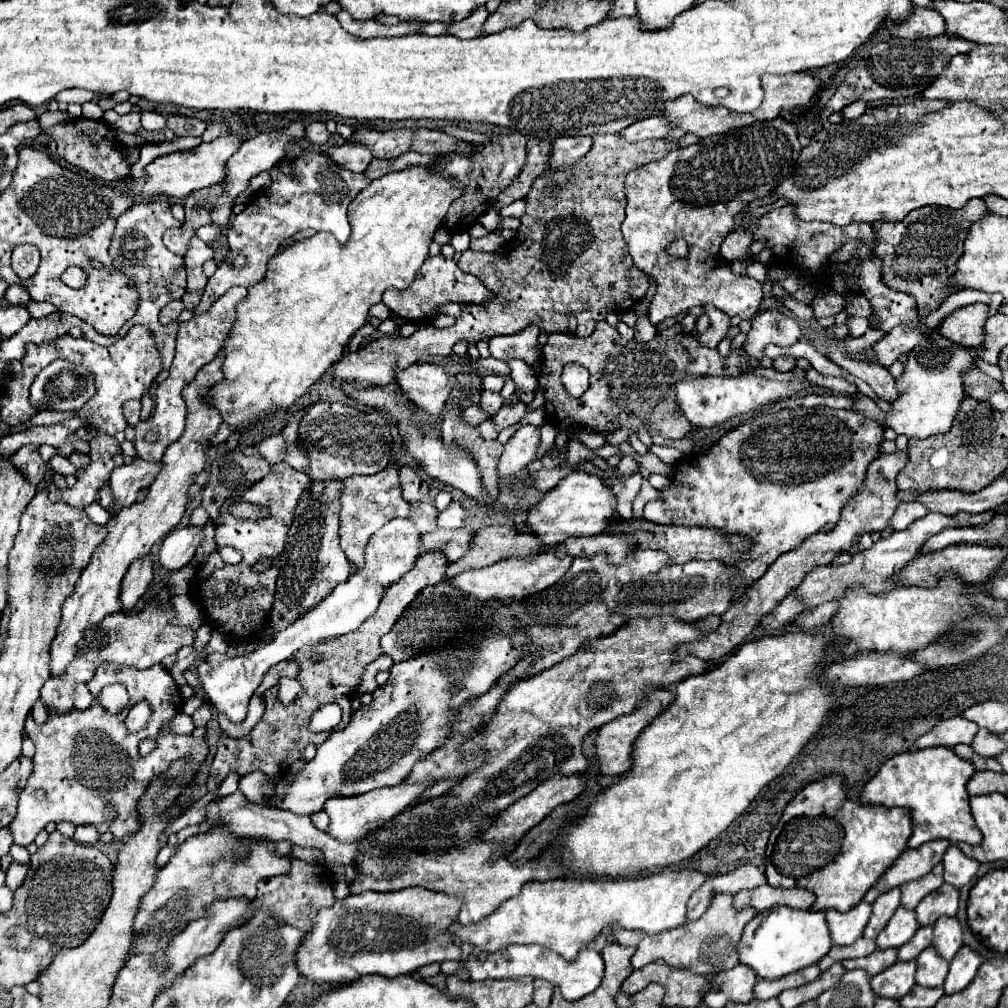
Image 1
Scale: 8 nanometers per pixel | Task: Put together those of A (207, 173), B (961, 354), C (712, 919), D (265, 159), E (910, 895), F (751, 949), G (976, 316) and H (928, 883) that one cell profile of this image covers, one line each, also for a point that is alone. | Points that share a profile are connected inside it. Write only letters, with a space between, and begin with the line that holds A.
A
B
C
D
E H
F
G

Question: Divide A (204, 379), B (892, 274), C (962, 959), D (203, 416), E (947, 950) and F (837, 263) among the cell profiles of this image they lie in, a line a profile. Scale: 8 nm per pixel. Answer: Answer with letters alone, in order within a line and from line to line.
A D
B
C
E
F

